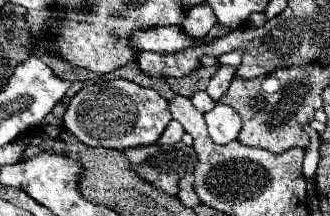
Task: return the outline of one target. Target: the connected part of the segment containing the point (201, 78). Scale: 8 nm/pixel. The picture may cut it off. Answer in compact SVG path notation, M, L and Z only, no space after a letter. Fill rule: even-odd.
M201 66L201 68L193 70L193 74L187 74L185 78L165 78L165 80L167 80L167 84L171 86L171 90L175 94L191 98L195 92L207 88L213 72L217 72L217 68L213 68L213 66Z

